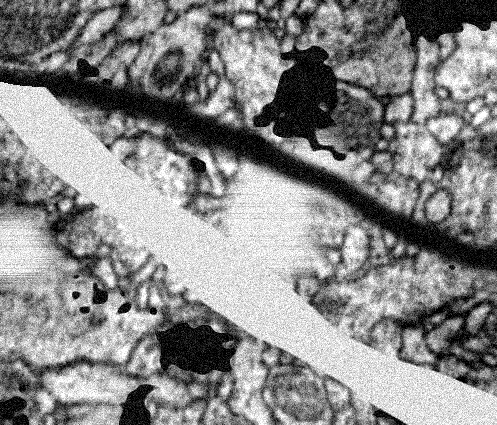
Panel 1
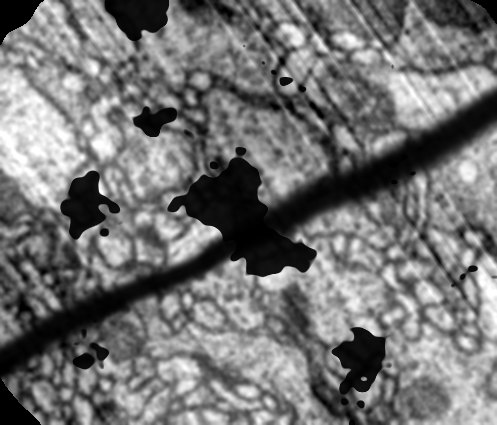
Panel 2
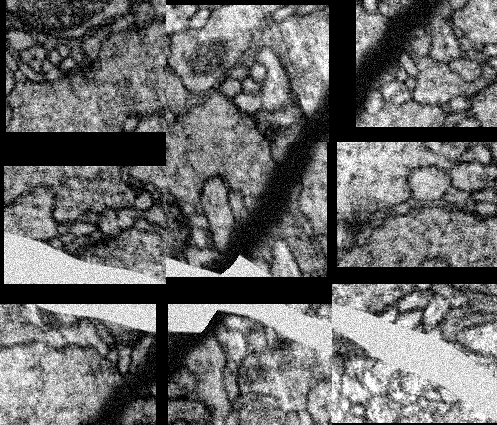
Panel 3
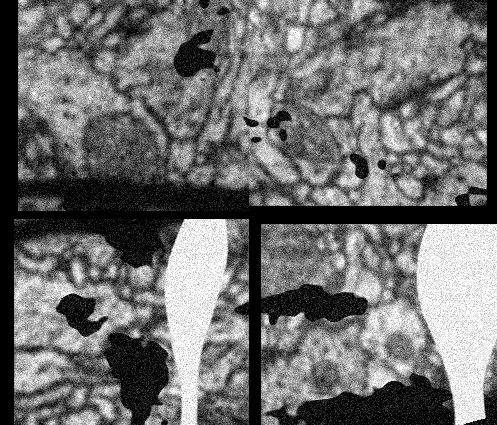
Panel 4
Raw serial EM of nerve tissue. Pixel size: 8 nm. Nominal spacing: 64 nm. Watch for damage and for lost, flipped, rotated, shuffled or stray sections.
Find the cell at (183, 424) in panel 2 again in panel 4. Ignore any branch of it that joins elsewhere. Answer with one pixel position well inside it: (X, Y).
(434, 166)

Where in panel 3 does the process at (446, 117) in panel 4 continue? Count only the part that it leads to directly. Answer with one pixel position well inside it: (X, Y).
(438, 308)

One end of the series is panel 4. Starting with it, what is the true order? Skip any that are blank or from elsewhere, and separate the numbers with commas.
4, 1, 3, 2

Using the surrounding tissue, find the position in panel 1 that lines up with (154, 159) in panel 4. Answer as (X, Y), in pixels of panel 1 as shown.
(366, 118)

